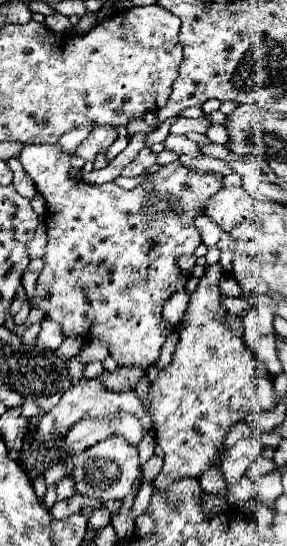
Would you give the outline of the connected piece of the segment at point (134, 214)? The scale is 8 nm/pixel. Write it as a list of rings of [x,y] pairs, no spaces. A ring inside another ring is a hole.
[[[53,144],[25,145],[23,154],[19,156],[23,168],[25,168],[27,174],[35,180],[35,186],[37,186],[39,194],[43,194],[43,198],[45,198],[45,202],[47,202],[47,206],[49,206],[49,210],[47,210],[47,214],[45,214],[45,226],[47,226],[47,252],[45,252],[45,256],[43,256],[45,266],[43,266],[43,270],[41,270],[39,278],[37,278],[37,292],[35,292],[35,298],[33,298],[33,302],[35,302],[33,306],[35,306],[35,308],[41,308],[49,320],[57,322],[57,324],[63,328],[63,336],[65,336],[65,338],[77,336],[77,338],[87,338],[87,342],[97,338],[99,342],[103,342],[103,344],[109,348],[109,354],[113,356],[113,360],[115,360],[119,366],[139,366],[139,368],[143,368],[143,370],[147,370],[149,366],[153,366],[153,364],[159,360],[161,346],[165,344],[167,336],[173,332],[173,326],[167,324],[167,322],[163,320],[163,316],[161,316],[163,304],[165,304],[175,292],[179,292],[179,290],[185,286],[185,282],[187,282],[187,276],[185,276],[185,274],[181,272],[181,268],[177,266],[177,258],[183,256],[183,254],[195,254],[195,248],[201,244],[201,236],[199,236],[199,230],[195,228],[193,220],[195,220],[195,216],[199,216],[199,214],[205,210],[209,198],[211,198],[215,192],[221,190],[221,186],[223,186],[223,176],[221,176],[221,174],[211,174],[211,172],[197,172],[197,170],[193,170],[193,168],[183,166],[179,160],[175,160],[175,162],[171,162],[171,164],[161,166],[159,172],[151,174],[149,180],[143,182],[143,184],[147,184],[147,188],[137,186],[137,188],[133,188],[133,190],[123,190],[123,188],[119,188],[119,186],[113,184],[113,182],[107,182],[107,184],[99,184],[99,186],[97,186],[97,184],[87,184],[87,182],[83,182],[83,180],[71,178],[71,176],[69,176],[69,158],[71,158],[69,154],[61,152],[61,150],[59,150],[57,146],[53,146]]]

